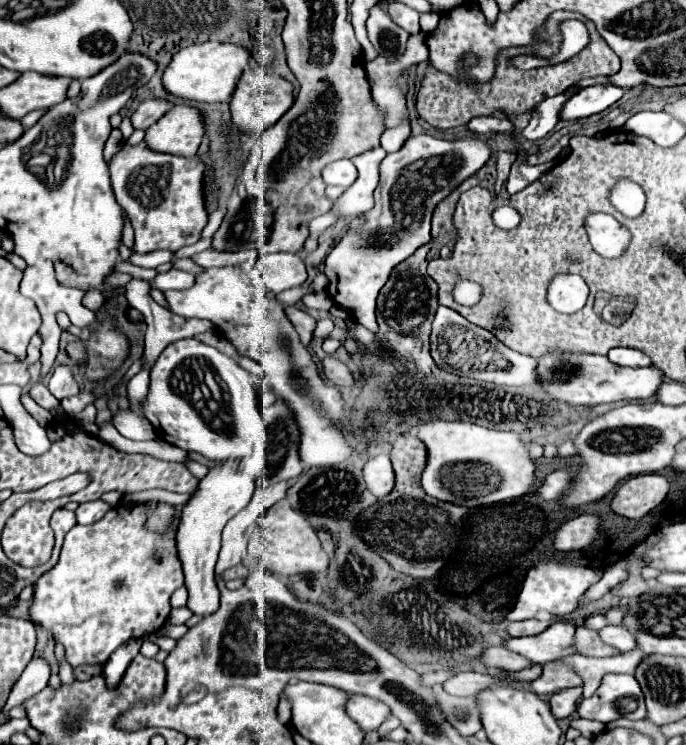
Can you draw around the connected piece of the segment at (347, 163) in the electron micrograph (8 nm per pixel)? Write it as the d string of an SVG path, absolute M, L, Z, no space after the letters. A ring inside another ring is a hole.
M337 160L321 170L321 178L325 184L349 188L357 178L357 168L351 164L351 160Z

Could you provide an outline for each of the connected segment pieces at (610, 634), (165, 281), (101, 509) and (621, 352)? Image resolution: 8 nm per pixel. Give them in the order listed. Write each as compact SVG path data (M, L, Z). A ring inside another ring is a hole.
M605 626L603 630L599 630L599 634L603 642L619 648L621 652L629 652L637 648L635 636L625 626Z
M171 268L169 272L163 272L155 280L151 280L151 286L159 288L163 292L165 290L187 290L187 288L191 288L193 282L195 282L195 276L191 272Z
M101 500L79 504L79 506L77 506L77 510L75 510L77 524L93 524L93 522L101 520L109 508L111 508L111 506L109 506L109 504L105 504L105 502L101 502Z
M613 348L613 350L609 350L607 358L617 366L629 366L629 368L651 366L651 360L635 348Z

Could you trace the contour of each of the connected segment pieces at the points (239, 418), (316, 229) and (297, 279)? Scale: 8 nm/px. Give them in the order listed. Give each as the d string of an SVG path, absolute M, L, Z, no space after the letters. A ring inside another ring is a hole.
M185 338L169 344L157 362L151 368L149 376L149 392L141 404L145 418L149 418L159 436L183 450L197 452L207 460L243 460L253 454L255 440L265 436L265 422L259 406L261 390L253 378L253 374L241 368L231 356L219 352L217 348L203 344L195 338Z
M331 210L325 214L325 216L320 216L313 219L309 223L309 235L318 237L326 228L337 222L337 216L331 214Z
M289 252L267 254L259 256L249 276L253 284L265 286L267 290L279 294L283 290L301 286L305 282L305 264L297 254Z

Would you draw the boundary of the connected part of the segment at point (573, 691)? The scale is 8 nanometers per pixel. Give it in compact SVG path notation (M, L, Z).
M577 686L577 688L565 688L565 690L559 690L555 694L551 694L549 698L549 704L551 704L551 712L555 718L569 718L579 700L583 698L583 688Z

